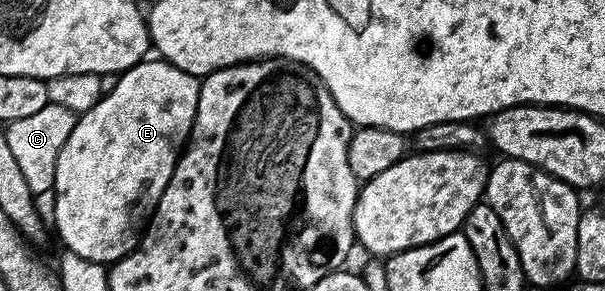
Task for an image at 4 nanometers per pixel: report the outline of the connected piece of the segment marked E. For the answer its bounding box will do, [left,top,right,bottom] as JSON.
[51,60,201,264]

